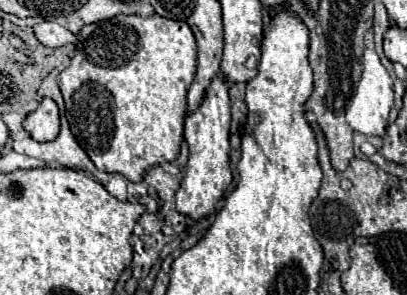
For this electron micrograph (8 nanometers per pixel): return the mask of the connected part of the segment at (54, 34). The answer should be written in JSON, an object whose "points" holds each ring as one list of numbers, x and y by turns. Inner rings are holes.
{"points":[[45,20,45,22,41,22,41,24,35,24,33,30,35,30,37,40,39,40,41,44,45,44,45,46,51,46,51,48,77,42,77,38,75,38,69,30,65,30,63,26,59,26,57,22]]}

